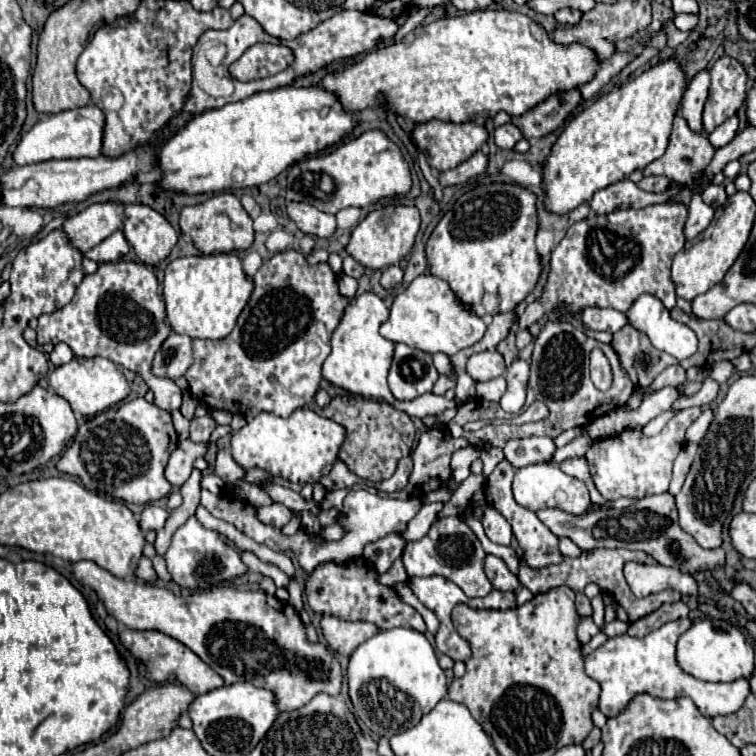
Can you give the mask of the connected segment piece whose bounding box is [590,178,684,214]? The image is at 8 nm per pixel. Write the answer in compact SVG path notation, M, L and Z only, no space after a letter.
M624 178L616 184L610 184L602 190L598 190L594 194L594 198L590 200L590 208L594 214L610 214L610 212L620 210L620 208L646 208L650 204L660 204L660 202L670 200L682 188L684 188L682 184L674 184L668 192L652 194L652 192L640 190L634 182Z

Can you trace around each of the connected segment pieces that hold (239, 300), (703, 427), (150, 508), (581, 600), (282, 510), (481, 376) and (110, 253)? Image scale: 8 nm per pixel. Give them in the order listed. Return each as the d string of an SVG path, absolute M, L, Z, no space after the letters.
M236 252L184 256L168 264L162 282L162 294L166 300L166 316L174 332L190 338L218 340L228 336L228 332L232 332L236 326L244 304L252 296L252 280L246 276L242 260Z
M704 410L704 412L700 414L700 418L688 428L688 432L686 432L686 440L688 440L690 444L696 444L696 442L700 442L700 440L704 438L704 434L706 434L710 422L712 422L712 416L714 416L712 410Z
M148 504L148 506L144 506L144 510L140 514L140 528L144 532L148 532L148 530L156 530L158 532L164 526L166 518L168 518L168 512L164 508Z
M578 592L578 594L576 594L576 610L578 610L580 616L590 616L590 614L592 614L590 600L586 598L584 592Z
M284 504L260 506L260 508L258 508L258 518L260 518L264 524L270 524L270 526L282 528L282 526L286 526L286 524L290 522L292 512L290 512Z
M486 350L486 352L470 356L466 370L476 382L486 382L496 376L502 376L506 366L504 366L504 358L496 350L494 352Z
M116 230L112 236L108 236L106 240L102 240L98 246L90 248L84 256L90 258L90 260L94 260L94 262L118 262L128 252L130 252L128 240L124 238L124 234L120 230Z

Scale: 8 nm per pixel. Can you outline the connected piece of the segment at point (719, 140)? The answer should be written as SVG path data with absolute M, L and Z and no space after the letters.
M734 116L734 118L728 118L722 126L718 126L712 134L708 134L708 140L710 140L710 144L718 150L718 148L722 148L724 144L728 144L734 136L736 136L736 128L738 128L738 118Z

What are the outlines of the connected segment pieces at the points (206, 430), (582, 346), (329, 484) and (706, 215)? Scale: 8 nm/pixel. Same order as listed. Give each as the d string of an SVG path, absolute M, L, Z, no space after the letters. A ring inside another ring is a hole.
M212 416L194 418L190 424L190 438L194 442L210 442L210 434L214 428L216 428L216 422L212 420Z
M554 320L542 328L540 336L534 342L534 354L532 354L532 362L530 362L530 382L528 382L528 400L530 402L544 400L550 410L550 416L542 422L522 424L522 426L488 424L476 432L464 432L464 438L474 448L480 448L480 450L490 450L492 446L502 448L508 438L526 438L526 436L556 438L564 430L590 424L596 408L600 408L604 404L610 404L612 408L622 406L630 398L632 392L634 392L634 384L624 374L624 370L618 362L618 356L614 354L614 350L608 344L600 344L600 342L588 338L580 328L572 326L566 320ZM592 348L600 348L604 352L604 356L610 360L614 376L612 376L612 386L608 388L608 392L600 392L590 380L588 356L590 356Z
M340 460L332 466L332 470L330 470L326 476L320 478L320 484L322 484L326 490L338 490L338 488L344 488L344 486L352 488L356 482L362 484L362 480L356 478L356 476L346 468L346 464L340 462Z
M696 194L692 198L690 212L688 212L688 220L684 224L684 236L688 240L694 240L710 224L712 216L714 216L714 210L708 204L704 204L704 200Z

